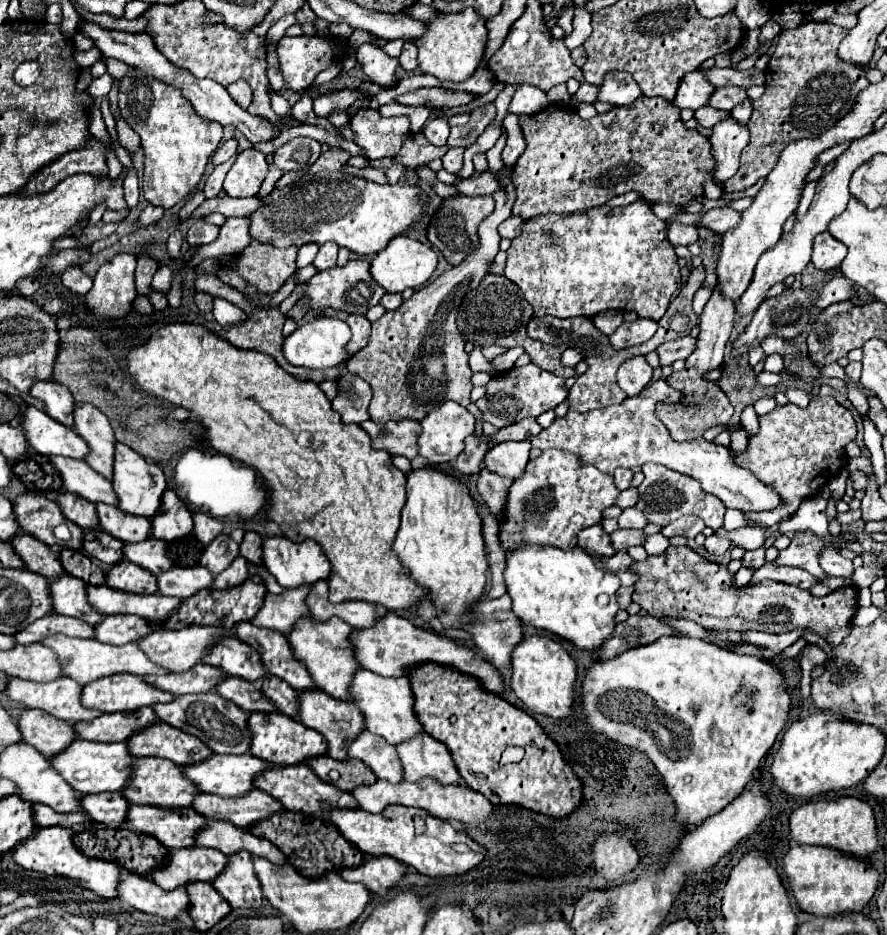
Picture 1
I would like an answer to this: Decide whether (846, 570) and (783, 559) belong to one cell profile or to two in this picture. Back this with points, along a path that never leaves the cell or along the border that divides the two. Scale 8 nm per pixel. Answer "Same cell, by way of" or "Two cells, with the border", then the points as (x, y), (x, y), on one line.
Two cells, with the border (828, 546), (825, 547), (825, 549), (823, 549), (821, 553), (819, 553), (820, 566), (828, 576)

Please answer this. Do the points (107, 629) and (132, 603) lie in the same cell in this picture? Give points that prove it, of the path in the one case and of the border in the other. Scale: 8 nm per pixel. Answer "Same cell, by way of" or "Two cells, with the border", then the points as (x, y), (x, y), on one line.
Two cells, with the border (103, 615), (133, 614), (136, 616), (141, 616), (142, 618), (144, 618), (144, 620), (147, 620), (150, 624), (152, 624), (154, 628)

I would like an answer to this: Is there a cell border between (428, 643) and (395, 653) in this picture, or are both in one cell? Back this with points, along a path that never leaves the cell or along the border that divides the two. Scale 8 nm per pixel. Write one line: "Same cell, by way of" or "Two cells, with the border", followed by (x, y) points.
Same cell, by way of (409, 648)

